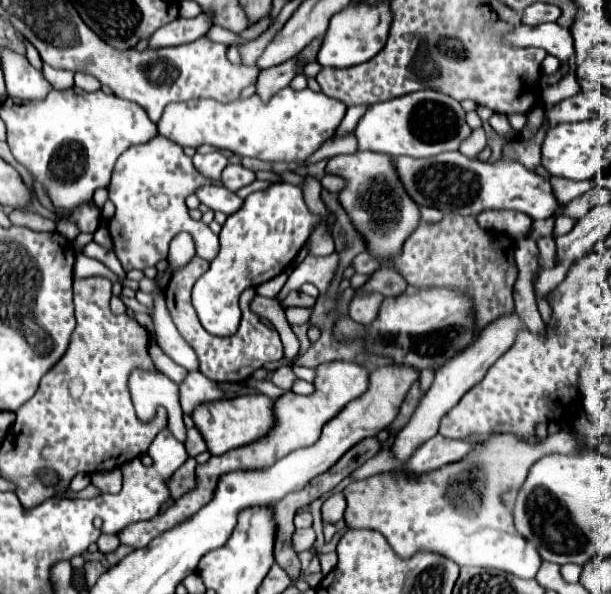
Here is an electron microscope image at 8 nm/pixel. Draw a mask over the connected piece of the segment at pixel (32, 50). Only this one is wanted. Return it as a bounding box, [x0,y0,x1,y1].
[22,37,42,69]

